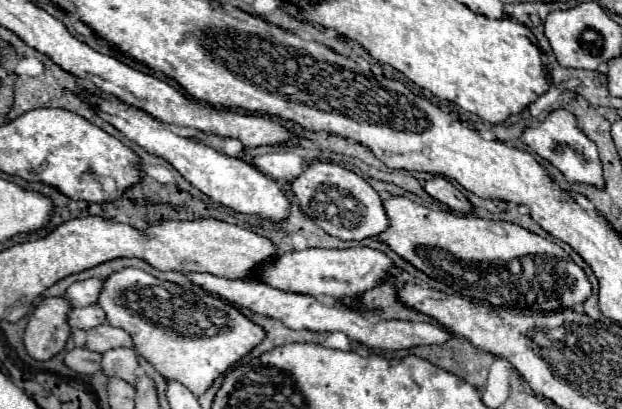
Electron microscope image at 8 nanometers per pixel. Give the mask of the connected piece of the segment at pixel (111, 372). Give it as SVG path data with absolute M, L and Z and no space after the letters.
M114 348L114 350L108 350L102 354L100 366L106 376L118 376L118 378L134 384L134 380L136 380L134 372L138 370L138 356L136 356L134 348Z

